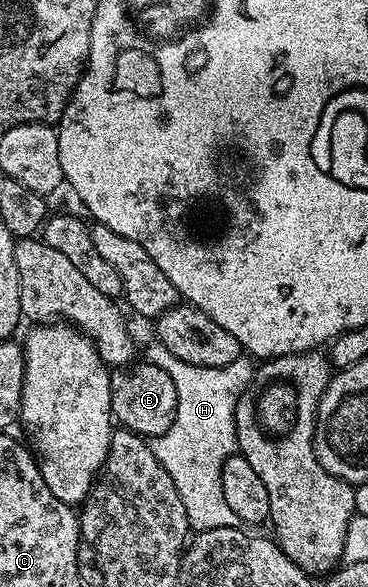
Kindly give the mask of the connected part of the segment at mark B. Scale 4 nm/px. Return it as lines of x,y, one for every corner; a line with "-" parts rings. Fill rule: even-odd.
149,362
141,363
135,363
129,370
118,370
111,375
110,411
121,427
135,432
137,436
162,436
176,418
176,386
172,386
172,378
168,378
168,374
160,366
-
130,370
131,372
126,372

